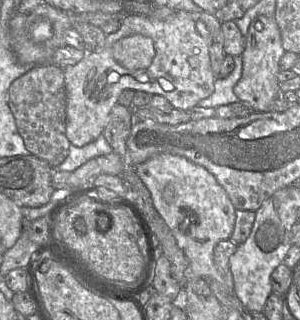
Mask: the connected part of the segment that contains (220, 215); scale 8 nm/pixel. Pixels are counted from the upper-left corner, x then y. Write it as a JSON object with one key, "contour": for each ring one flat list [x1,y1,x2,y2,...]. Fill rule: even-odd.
{"contour":[[154,155,138,164,135,171,148,189,154,208,188,259,188,282,211,277,225,284,224,276,214,264,213,250,218,242,231,238,236,209,224,188,204,167,179,155]]}

